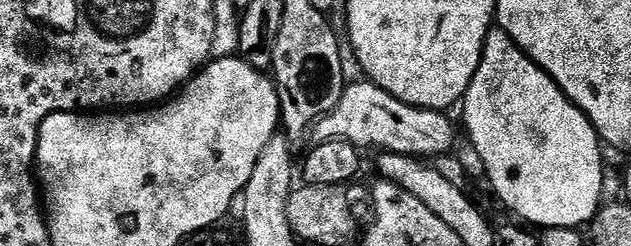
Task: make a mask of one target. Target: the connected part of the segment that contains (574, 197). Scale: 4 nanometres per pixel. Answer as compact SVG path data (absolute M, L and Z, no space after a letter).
M500 27L490 28L489 34L485 37L483 51L481 52L481 62L467 87L463 98L465 105L465 129L469 132L469 141L473 144L473 149L477 152L479 160L485 164L485 169L489 172L489 185L497 192L497 197L514 213L517 217L522 217L525 221L530 221L533 225L541 225L542 230L546 229L577 229L581 225L588 226L593 218L597 216L597 210L603 204L603 194L605 192L605 175L607 166L601 162L601 149L603 142L597 136L597 128L592 125L584 111L569 100L565 94L549 76L539 68L534 61L513 42L511 35L507 35Z

